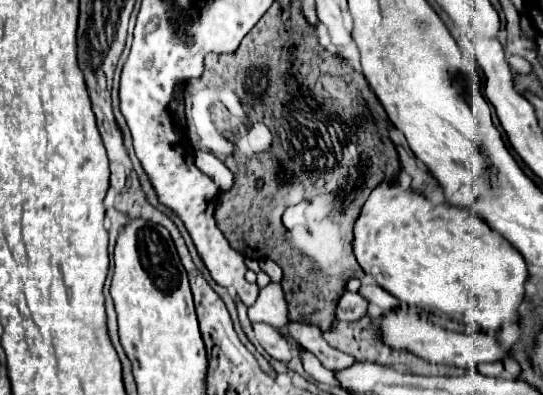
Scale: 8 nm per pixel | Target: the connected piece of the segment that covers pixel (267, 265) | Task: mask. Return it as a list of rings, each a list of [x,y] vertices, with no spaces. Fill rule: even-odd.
[[[261,260],[259,266],[261,266],[263,272],[267,272],[267,274],[271,276],[273,282],[281,282],[281,274],[283,274],[283,272],[281,272],[281,268],[279,268],[273,260]]]

